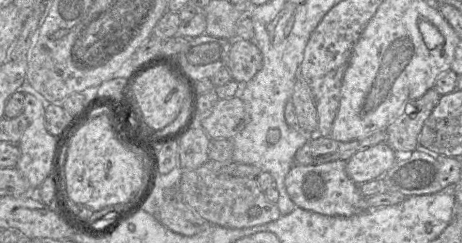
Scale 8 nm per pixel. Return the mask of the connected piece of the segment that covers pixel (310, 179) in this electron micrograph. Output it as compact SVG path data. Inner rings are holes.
M336 160L319 165L294 165L287 174L284 184L289 197L298 208L336 217L350 217L362 212L359 210L359 203L362 199L359 185L347 175L346 161L344 160Z

